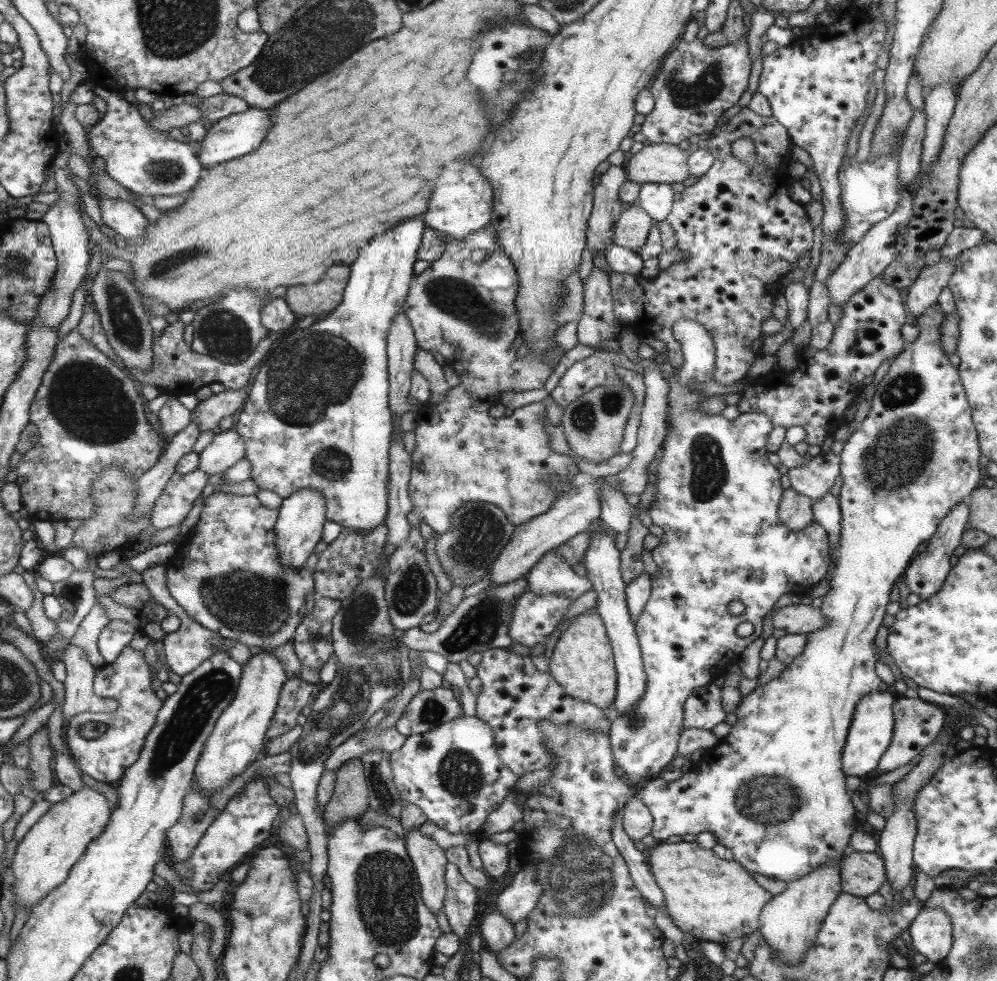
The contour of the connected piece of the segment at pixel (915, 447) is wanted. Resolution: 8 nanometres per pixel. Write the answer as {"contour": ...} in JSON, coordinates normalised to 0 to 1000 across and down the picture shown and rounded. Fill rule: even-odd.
{"contour":[[[934,312],[925,318],[925,321],[919,327],[921,333],[920,345],[913,351],[909,351],[907,356],[896,366],[889,382],[887,382],[879,392],[873,409],[872,419],[864,431],[860,432],[859,437],[849,446],[845,459],[841,462],[842,466],[842,485],[845,488],[845,494],[841,504],[840,515],[843,518],[843,549],[841,561],[838,564],[839,573],[836,580],[836,588],[832,590],[832,600],[824,609],[824,617],[820,620],[825,628],[829,631],[829,636],[809,646],[809,652],[805,660],[804,666],[791,676],[789,680],[781,687],[780,691],[773,693],[767,699],[757,700],[749,709],[745,710],[742,718],[737,724],[739,733],[733,741],[731,748],[715,762],[708,766],[708,773],[702,774],[691,781],[691,785],[675,796],[667,796],[663,793],[652,793],[649,797],[643,798],[636,808],[641,812],[655,834],[655,846],[652,847],[655,854],[662,858],[667,857],[671,852],[685,852],[686,850],[701,850],[701,848],[713,848],[719,854],[719,860],[727,862],[734,869],[734,875],[740,879],[746,886],[752,890],[759,890],[769,895],[793,899],[799,897],[814,887],[825,883],[829,879],[842,879],[852,865],[852,852],[858,848],[858,826],[854,822],[854,813],[848,803],[848,790],[844,787],[845,764],[849,760],[850,746],[852,745],[853,736],[856,733],[858,721],[865,714],[866,709],[873,708],[876,704],[891,703],[888,697],[878,689],[876,677],[876,648],[880,638],[884,636],[884,630],[888,628],[888,618],[892,616],[892,603],[895,603],[894,597],[900,591],[902,585],[910,579],[914,567],[918,565],[920,557],[934,548],[937,542],[941,540],[941,534],[945,528],[951,524],[954,517],[966,513],[970,510],[976,501],[980,497],[982,490],[982,454],[980,453],[980,443],[978,442],[977,432],[974,432],[975,421],[973,413],[969,408],[969,401],[965,394],[964,384],[961,376],[953,371],[952,364],[945,358],[945,332],[948,329],[948,319],[943,315],[937,317]]]}

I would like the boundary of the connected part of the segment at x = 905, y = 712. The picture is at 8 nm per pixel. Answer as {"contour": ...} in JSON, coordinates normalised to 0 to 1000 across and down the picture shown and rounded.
{"contour":[[[906,709],[897,719],[897,730],[897,753],[894,754],[889,768],[882,774],[879,787],[876,787],[878,792],[888,787],[894,787],[894,785],[910,779],[917,771],[924,769],[926,764],[936,757],[942,746],[944,746],[946,733],[948,732],[948,728],[946,728],[942,720],[927,716],[921,710],[909,712]]]}

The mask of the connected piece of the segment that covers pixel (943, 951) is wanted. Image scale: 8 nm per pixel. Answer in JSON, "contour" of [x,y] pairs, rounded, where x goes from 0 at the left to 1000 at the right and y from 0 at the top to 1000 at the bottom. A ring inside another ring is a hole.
{"contour":[[[929,924],[910,946],[916,968],[936,984],[950,976],[952,964],[956,960],[955,950],[956,943],[953,942],[948,927]]]}

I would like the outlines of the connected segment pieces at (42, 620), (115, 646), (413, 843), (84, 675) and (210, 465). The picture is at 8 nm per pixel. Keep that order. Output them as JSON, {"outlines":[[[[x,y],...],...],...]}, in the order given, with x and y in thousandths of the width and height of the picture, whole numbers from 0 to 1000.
{"outlines":[[[[25,581],[22,585],[27,592],[27,595],[32,599],[35,612],[32,619],[25,624],[28,634],[30,634],[31,647],[37,650],[42,656],[54,652],[60,642],[57,632],[51,632],[47,626],[45,626],[45,620],[43,620],[43,603],[37,599],[38,585],[31,583],[31,581]]],[[[113,632],[102,642],[98,657],[108,677],[117,675],[135,644],[124,632]]],[[[419,844],[406,848],[406,856],[407,869],[422,902],[424,922],[438,932],[444,924],[444,913],[447,913],[447,899],[444,899],[444,885],[447,885],[444,869],[434,855],[422,851]]],[[[69,659],[61,671],[65,675],[66,710],[62,720],[62,729],[68,736],[77,729],[87,726],[93,728],[111,728],[116,726],[119,717],[115,713],[101,712],[94,703],[98,682],[89,673],[87,666],[78,659]]],[[[237,438],[222,439],[199,463],[198,478],[208,485],[224,482],[244,466],[246,460],[245,449]]]]}

